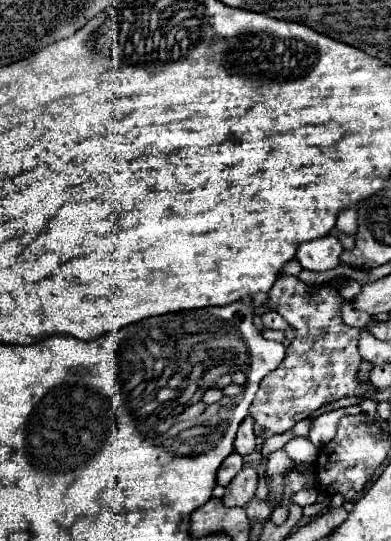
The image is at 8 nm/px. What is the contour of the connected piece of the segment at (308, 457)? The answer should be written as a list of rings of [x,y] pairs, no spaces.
[[[292,438],[284,446],[284,452],[288,452],[288,456],[294,462],[302,462],[302,464],[314,464],[318,458],[318,448],[308,438]]]

